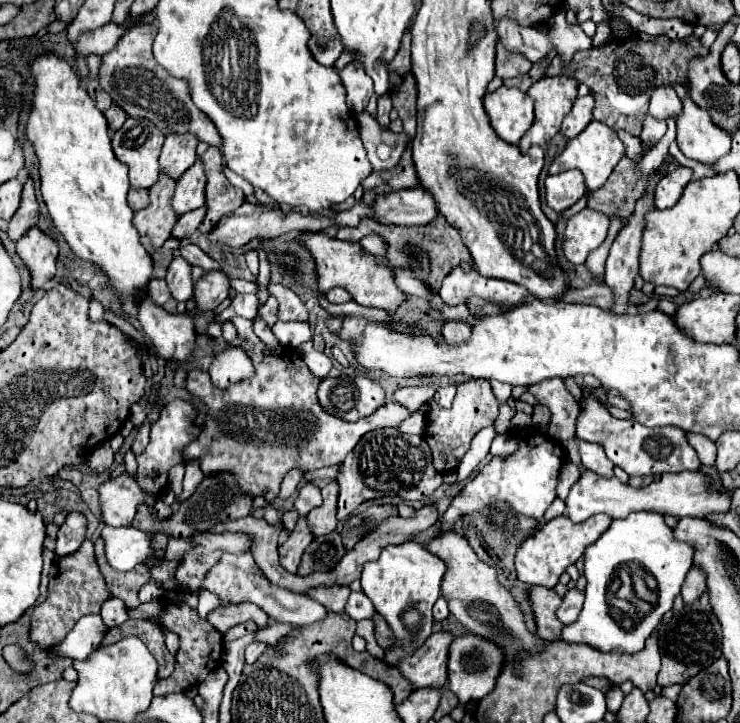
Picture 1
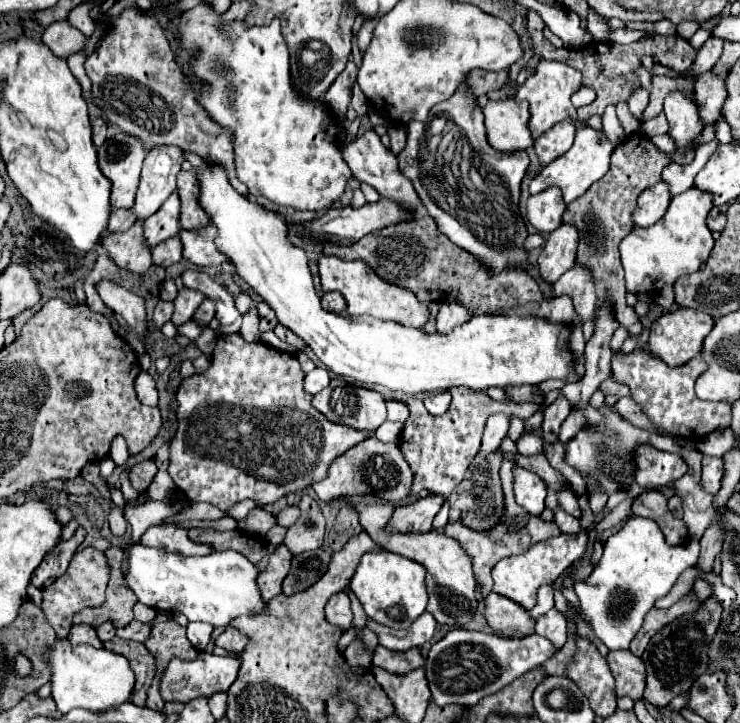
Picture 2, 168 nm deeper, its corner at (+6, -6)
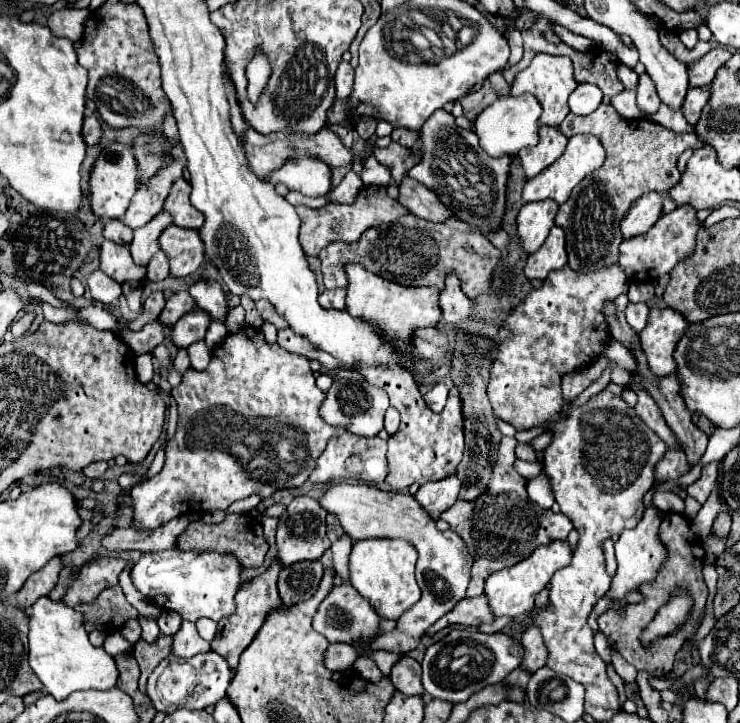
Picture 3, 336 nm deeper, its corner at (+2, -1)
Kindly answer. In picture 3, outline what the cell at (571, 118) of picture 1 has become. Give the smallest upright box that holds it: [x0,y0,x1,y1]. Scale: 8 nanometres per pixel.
[518,126,568,178]

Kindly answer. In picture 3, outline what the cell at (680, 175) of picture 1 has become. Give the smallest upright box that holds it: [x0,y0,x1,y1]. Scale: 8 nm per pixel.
[622,192,662,238]

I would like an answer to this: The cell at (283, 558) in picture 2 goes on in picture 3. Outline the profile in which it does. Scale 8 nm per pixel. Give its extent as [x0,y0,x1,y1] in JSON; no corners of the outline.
[210,562,282,670]

